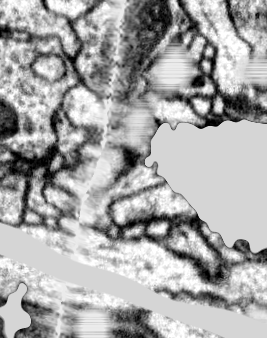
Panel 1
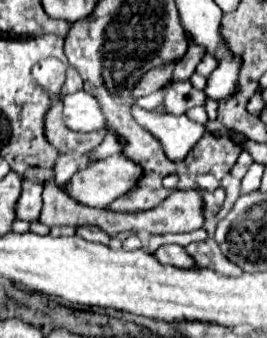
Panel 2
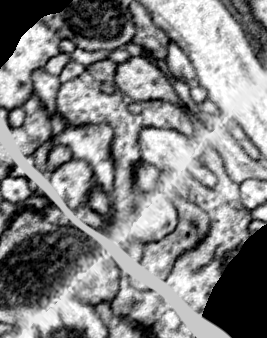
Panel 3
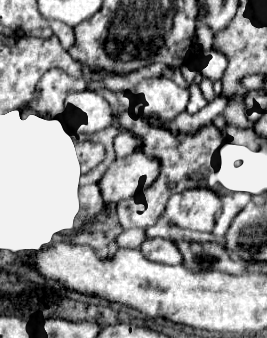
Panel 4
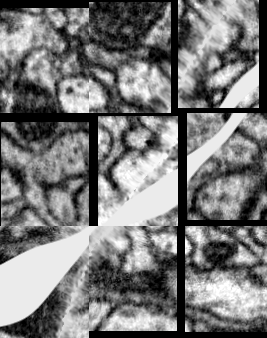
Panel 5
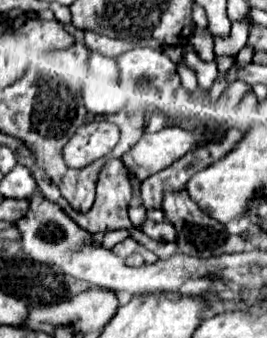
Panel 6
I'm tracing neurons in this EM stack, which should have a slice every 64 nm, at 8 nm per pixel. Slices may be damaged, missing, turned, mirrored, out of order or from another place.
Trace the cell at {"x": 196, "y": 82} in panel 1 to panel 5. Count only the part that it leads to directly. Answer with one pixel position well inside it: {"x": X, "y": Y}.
{"x": 141, "y": 84}

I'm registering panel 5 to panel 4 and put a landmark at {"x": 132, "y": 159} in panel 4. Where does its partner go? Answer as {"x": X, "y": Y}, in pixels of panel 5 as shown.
{"x": 137, "y": 152}

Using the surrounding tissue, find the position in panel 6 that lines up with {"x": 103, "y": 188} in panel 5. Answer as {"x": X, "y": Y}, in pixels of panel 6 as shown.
{"x": 108, "y": 177}

